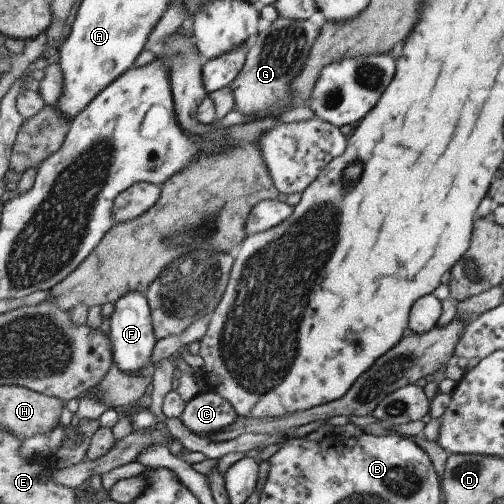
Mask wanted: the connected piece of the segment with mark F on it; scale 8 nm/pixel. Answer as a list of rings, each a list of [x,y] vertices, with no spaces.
[[[127,291],[110,305],[109,334],[110,355],[121,372],[135,372],[149,365],[149,355],[156,340],[152,331],[150,310],[143,293]]]

